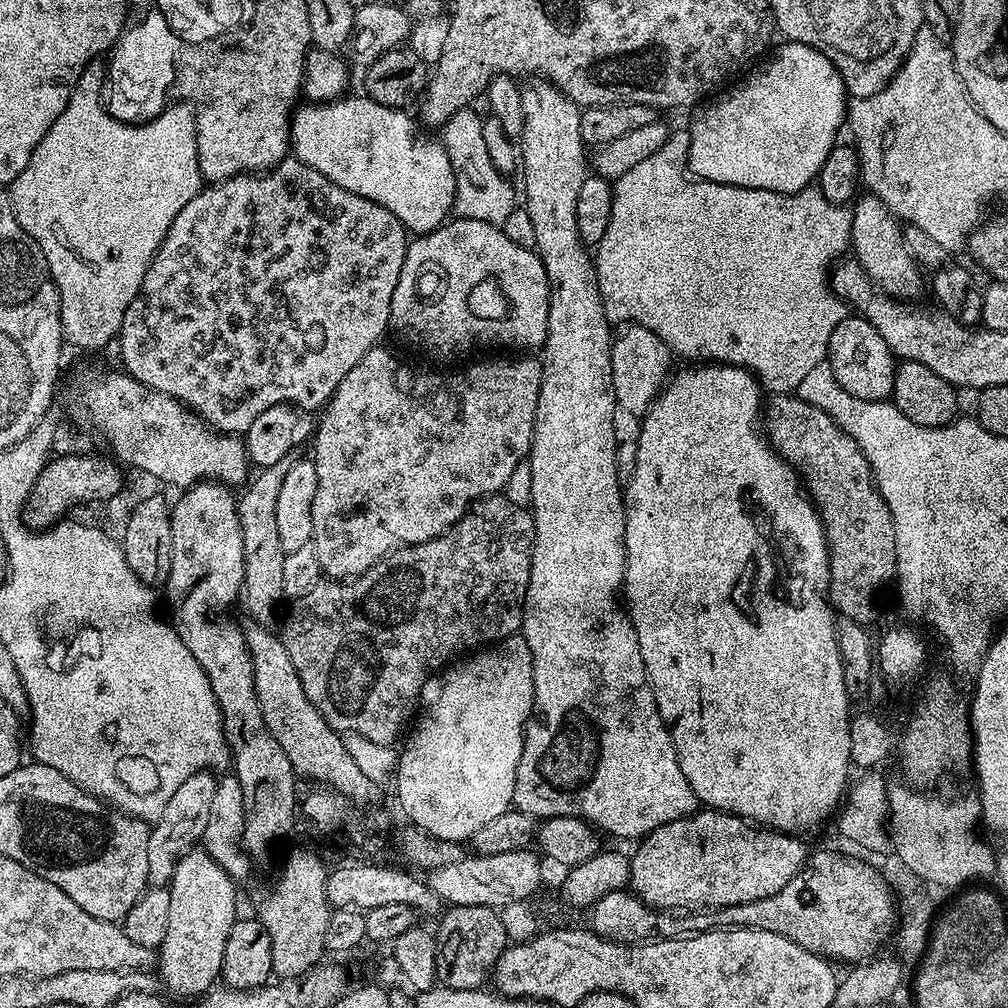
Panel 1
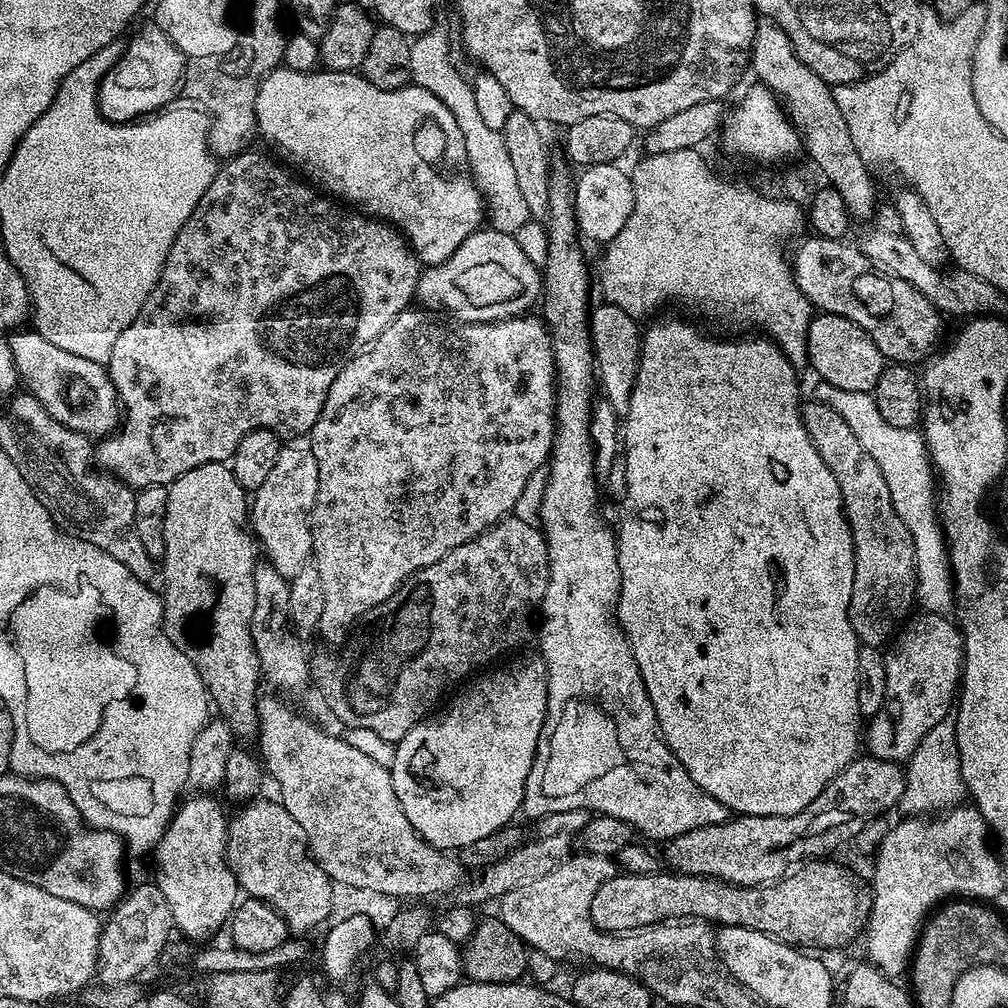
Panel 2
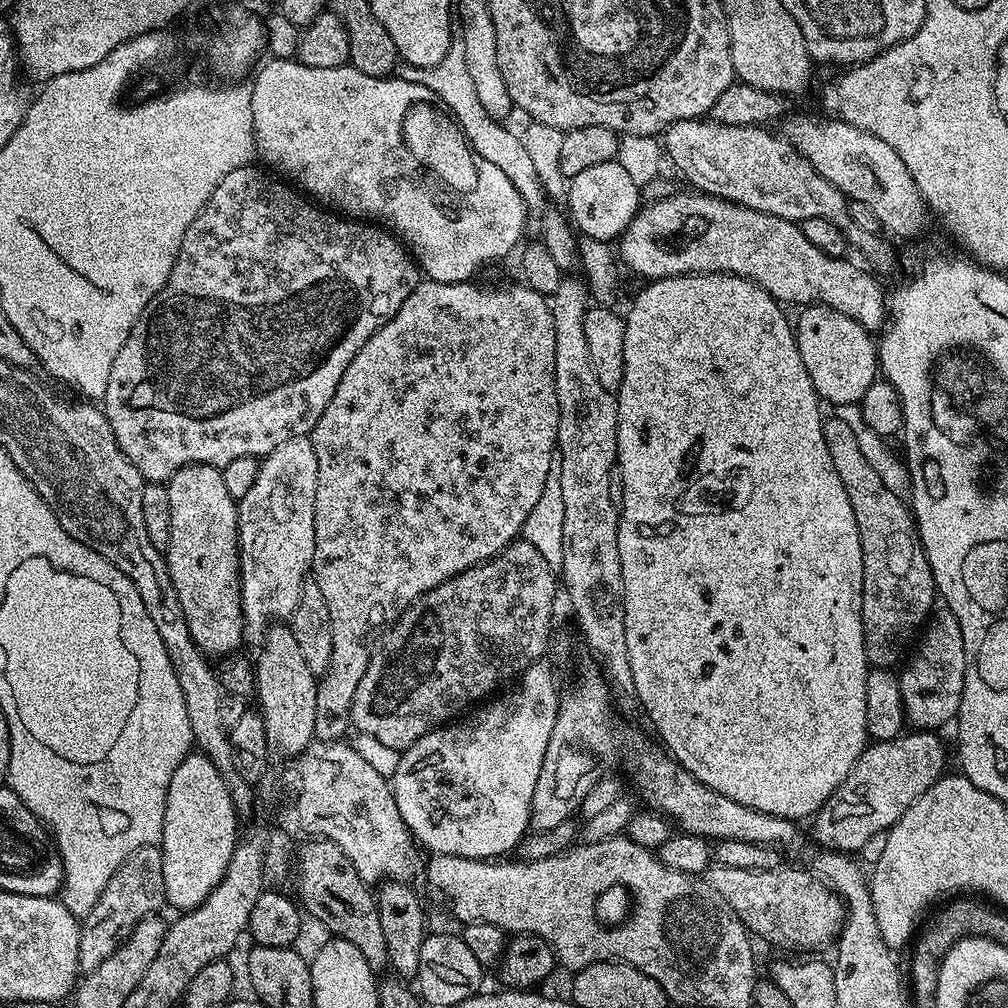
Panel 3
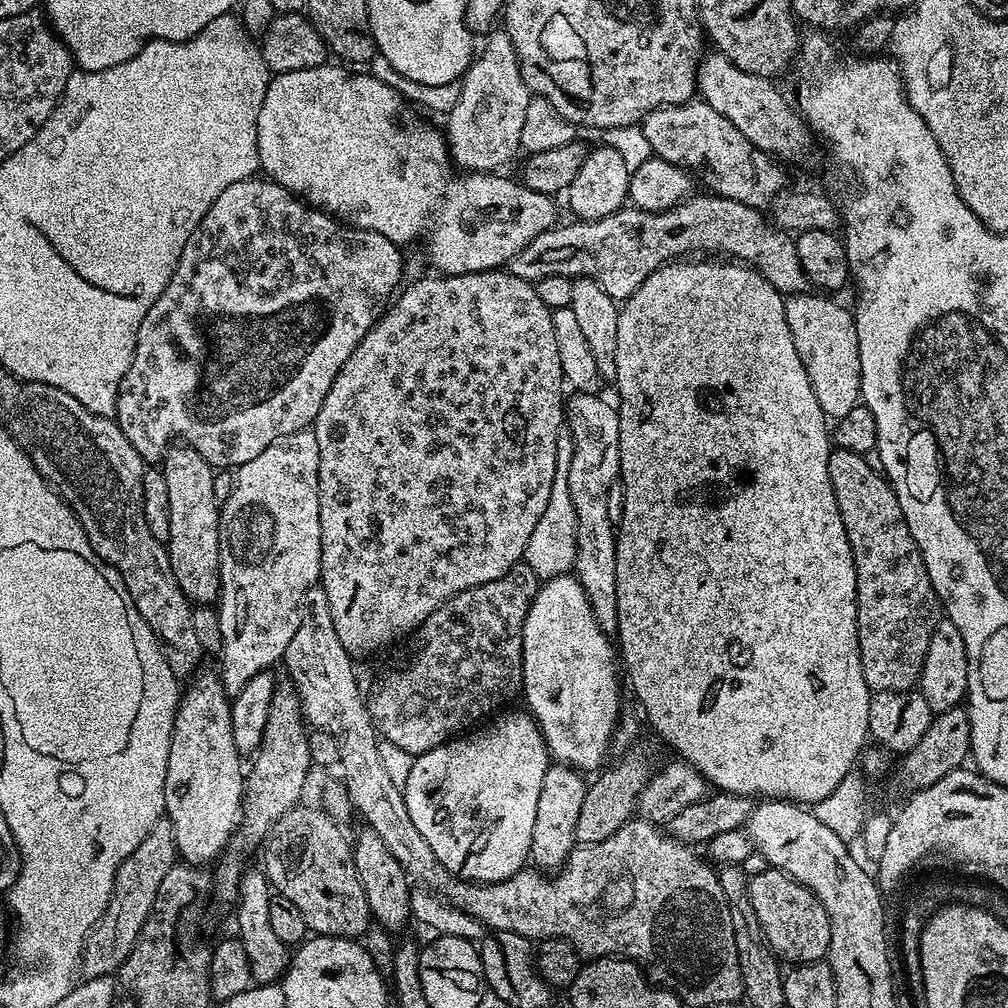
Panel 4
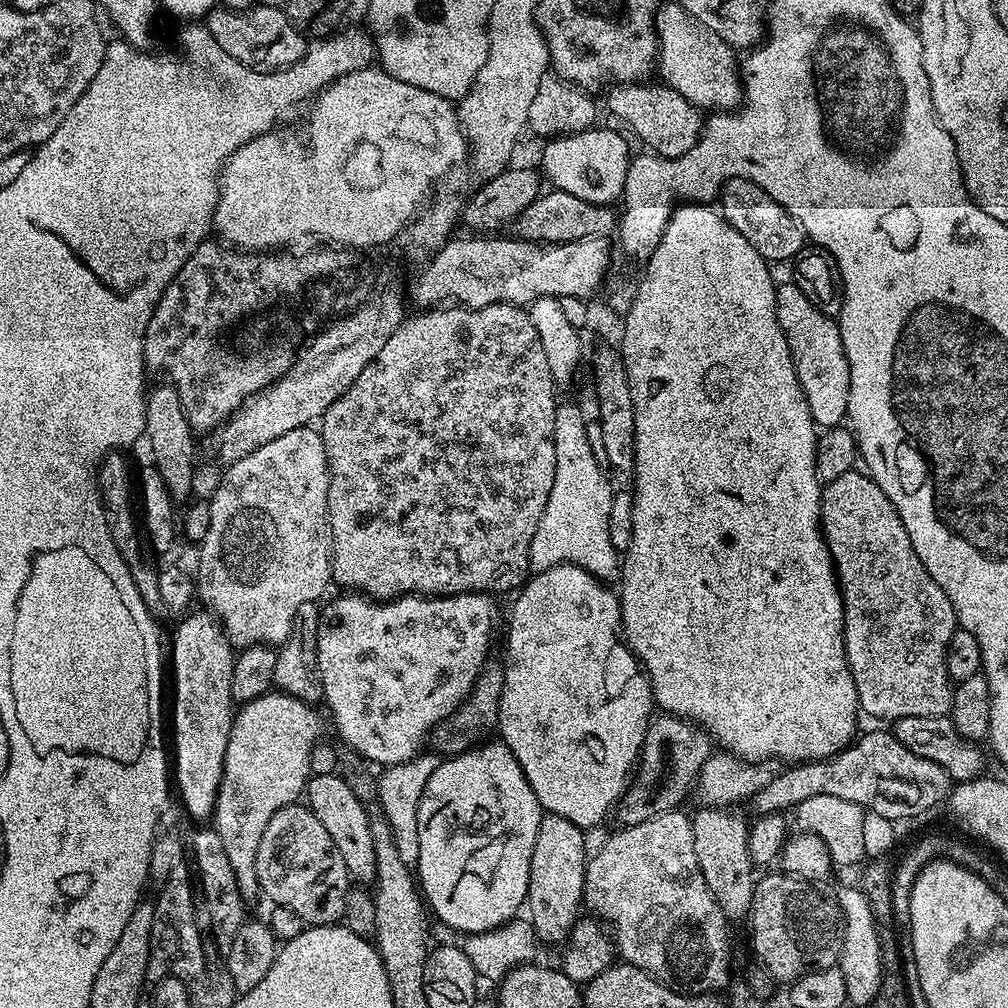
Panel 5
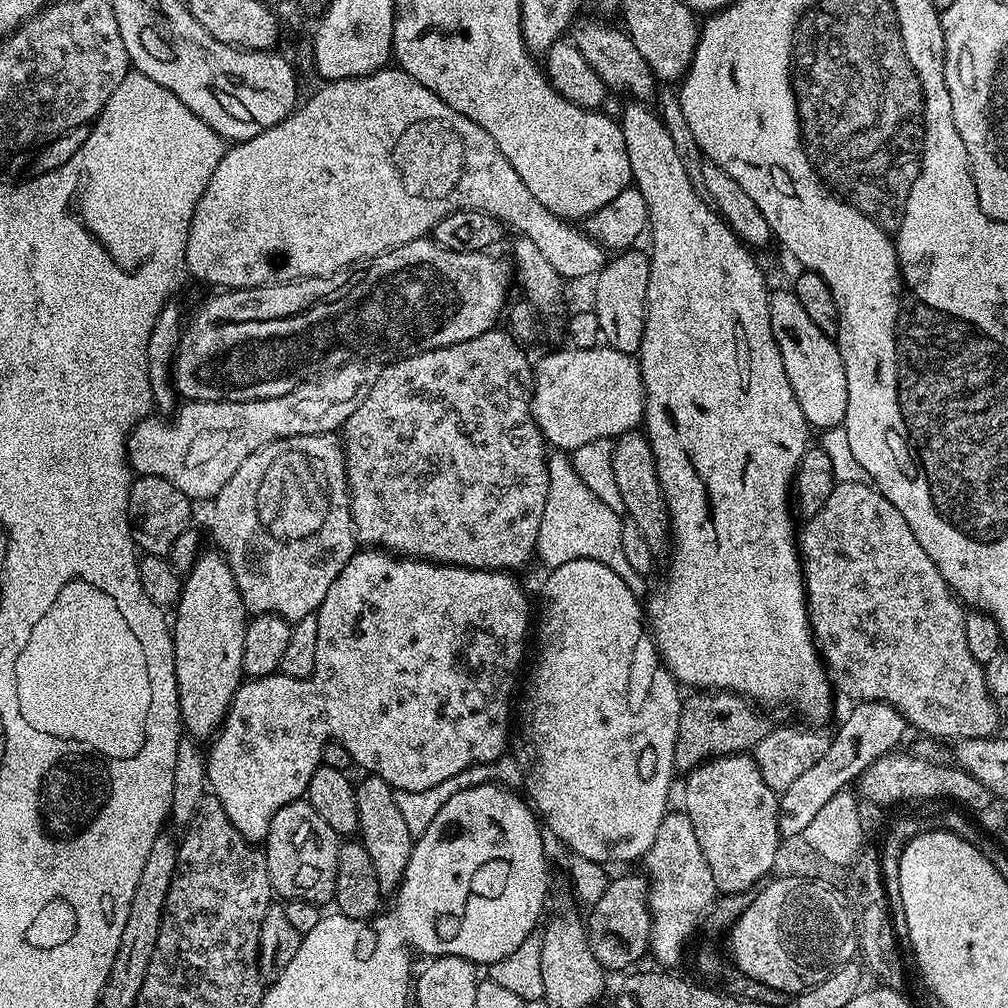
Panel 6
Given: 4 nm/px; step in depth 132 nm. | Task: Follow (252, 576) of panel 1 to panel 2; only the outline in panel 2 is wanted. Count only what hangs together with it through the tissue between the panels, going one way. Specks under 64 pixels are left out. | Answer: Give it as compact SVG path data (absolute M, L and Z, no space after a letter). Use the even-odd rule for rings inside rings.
M272 564L254 566L254 615L251 618L251 640L258 654L263 679L288 692L298 692L309 685L311 663L303 639L295 634L289 618L290 594L287 579Z

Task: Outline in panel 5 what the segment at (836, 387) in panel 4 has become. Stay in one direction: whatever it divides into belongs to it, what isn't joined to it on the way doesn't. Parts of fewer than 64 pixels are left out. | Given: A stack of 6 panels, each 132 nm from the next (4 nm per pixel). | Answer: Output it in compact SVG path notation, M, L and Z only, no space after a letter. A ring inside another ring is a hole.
M794 282L781 283L777 287L776 317L778 326L782 326L782 334L786 334L794 370L806 394L806 406L810 406L812 421L820 430L843 425L850 398L850 366L842 346L839 323L822 314L822 310L818 310L818 306L814 306L814 302L810 302L808 295Z

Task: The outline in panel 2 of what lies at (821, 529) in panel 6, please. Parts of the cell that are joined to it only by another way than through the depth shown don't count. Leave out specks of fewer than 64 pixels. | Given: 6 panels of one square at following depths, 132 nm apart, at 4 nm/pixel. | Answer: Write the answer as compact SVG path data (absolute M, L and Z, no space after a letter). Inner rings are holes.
M809 400L809 404L807 401L801 407L800 417L804 419L806 434L810 434L818 454L822 454L822 462L830 466L830 474L838 481L838 490L842 490L844 515L848 517L854 542L854 590L848 617L861 645L883 649L914 608L914 538L910 538L906 522L898 518L898 510L894 510L894 502L890 502L890 486L886 486L878 462L862 450L862 442L854 438L850 426L846 426L846 421L836 411L830 410L821 400Z

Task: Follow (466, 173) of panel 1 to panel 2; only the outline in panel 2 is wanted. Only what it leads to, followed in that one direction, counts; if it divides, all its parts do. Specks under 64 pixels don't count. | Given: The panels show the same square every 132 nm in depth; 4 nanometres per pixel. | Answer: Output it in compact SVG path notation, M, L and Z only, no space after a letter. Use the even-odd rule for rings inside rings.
M440 22L433 23L428 31L410 43L411 83L430 90L430 94L434 94L434 98L438 98L442 106L454 114L454 122L458 122L458 130L462 130L462 142L466 142L468 168L476 179L480 195L484 197L487 223L499 232L514 234L530 217L517 183L517 175L514 174L513 163L510 162L509 151L506 150L506 142L502 132L490 130L490 125L482 119L469 77L464 77L456 69L451 52L452 44L448 41L447 30Z

